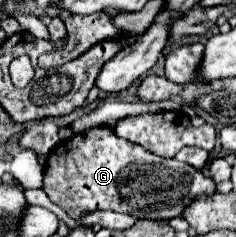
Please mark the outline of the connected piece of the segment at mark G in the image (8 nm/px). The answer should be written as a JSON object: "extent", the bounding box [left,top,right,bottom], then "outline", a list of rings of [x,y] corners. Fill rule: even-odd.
{"extent":[42,126,216,220],"outline":[[[96,126],[60,142],[52,150],[46,158],[42,190],[74,220],[90,210],[114,210],[134,218],[170,220],[180,216],[194,200],[212,196],[216,184],[190,164],[160,158],[140,144],[122,140],[112,128]]]}

